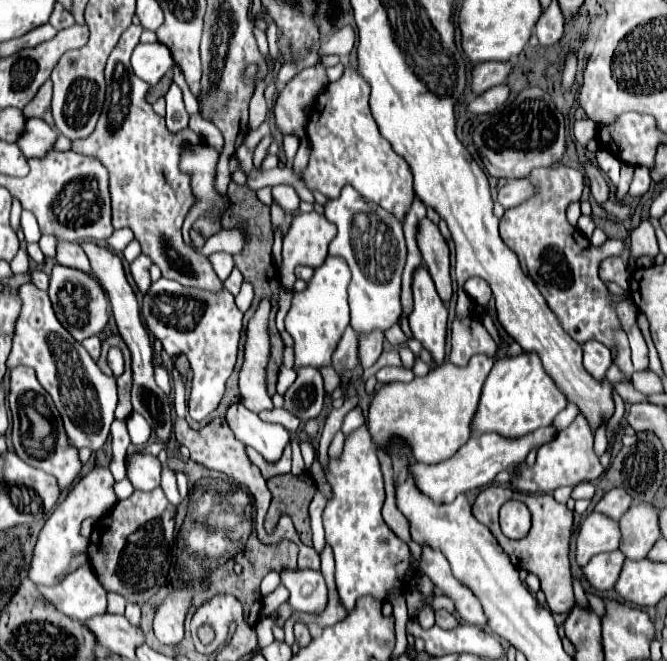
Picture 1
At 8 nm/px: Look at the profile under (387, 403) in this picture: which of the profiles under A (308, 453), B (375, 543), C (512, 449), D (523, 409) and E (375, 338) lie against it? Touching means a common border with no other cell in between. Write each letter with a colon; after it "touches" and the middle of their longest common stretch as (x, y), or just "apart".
A: apart
B: touches (370, 435)
C: touches (445, 458)
D: touches (480, 397)
E: apart

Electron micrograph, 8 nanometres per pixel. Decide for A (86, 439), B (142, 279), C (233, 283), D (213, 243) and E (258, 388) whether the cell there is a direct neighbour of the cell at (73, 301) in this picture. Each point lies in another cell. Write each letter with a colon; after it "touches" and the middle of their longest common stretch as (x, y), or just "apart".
A: touches (58, 319)
B: apart
C: apart
D: apart
E: apart

